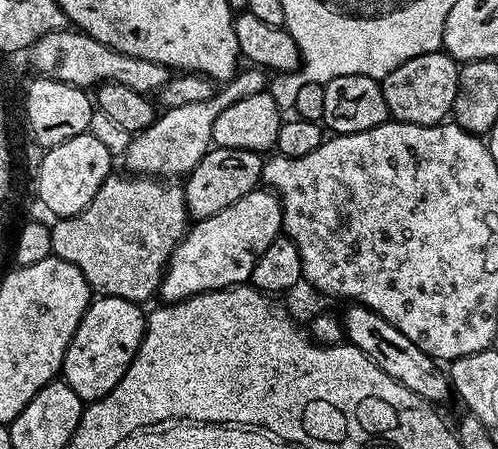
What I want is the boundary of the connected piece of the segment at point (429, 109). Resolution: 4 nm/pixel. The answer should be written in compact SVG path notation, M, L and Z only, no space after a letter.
M443 51L418 55L402 62L397 69L390 71L390 75L382 78L389 114L407 125L441 124L452 112L454 95L458 91L459 70L457 61Z

